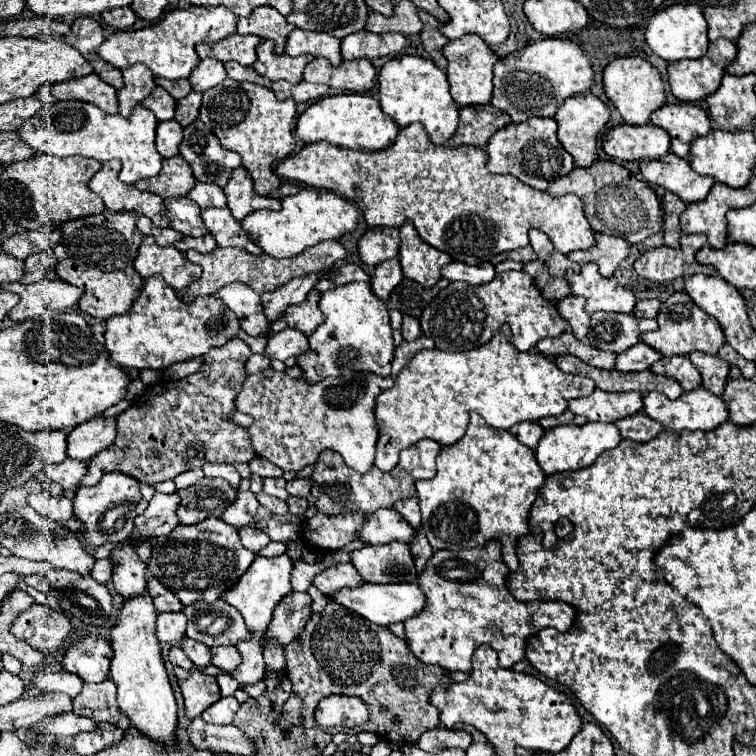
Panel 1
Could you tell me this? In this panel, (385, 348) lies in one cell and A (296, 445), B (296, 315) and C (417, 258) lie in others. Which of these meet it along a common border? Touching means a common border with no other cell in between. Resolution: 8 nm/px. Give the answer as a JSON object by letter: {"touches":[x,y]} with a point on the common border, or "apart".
{"A":{"touches":[346,374]},"B":{"touches":[322,314]},"C":"apart"}

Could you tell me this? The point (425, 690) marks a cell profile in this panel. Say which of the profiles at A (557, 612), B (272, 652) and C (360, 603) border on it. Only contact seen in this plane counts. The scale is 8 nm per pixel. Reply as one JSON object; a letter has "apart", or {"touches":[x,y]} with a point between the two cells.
{"A":{"touches":[422,661]},"B":{"touches":[284,658]},"C":{"touches":[358,614]}}

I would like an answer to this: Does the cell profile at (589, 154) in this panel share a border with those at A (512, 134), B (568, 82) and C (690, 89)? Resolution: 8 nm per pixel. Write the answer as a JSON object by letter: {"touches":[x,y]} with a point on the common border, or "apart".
{"A":{"touches":[562,144]},"B":{"touches":[569,98]},"C":"apart"}

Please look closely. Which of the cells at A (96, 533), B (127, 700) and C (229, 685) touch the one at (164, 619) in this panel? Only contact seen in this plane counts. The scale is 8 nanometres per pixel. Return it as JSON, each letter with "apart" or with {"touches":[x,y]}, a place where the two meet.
{"A":"apart","B":{"touches":[155,628]},"C":"apart"}

